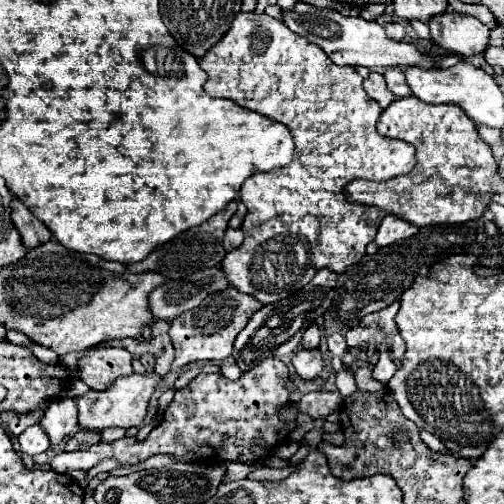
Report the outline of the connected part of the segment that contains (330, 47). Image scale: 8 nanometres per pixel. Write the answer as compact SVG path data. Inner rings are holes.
M296 2L294 8L282 10L284 24L296 32L298 36L310 40L312 44L320 46L326 56L338 66L366 66L366 68L404 68L404 66L418 66L418 68L434 68L434 62L440 56L426 56L416 50L414 44L408 42L394 42L386 38L384 28L378 22L366 22L362 18L346 18L340 12L316 8L306 2Z

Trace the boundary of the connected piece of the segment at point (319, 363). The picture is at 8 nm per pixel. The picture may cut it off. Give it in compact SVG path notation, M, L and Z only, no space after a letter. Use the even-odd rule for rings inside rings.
M300 350L294 354L292 358L292 366L296 370L296 374L302 380L312 380L316 378L322 368L324 368L324 360L322 360L322 352L320 350Z

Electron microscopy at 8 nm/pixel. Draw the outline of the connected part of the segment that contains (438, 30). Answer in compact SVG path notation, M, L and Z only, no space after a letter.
M448 10L432 18L428 26L432 40L448 52L460 56L476 56L488 48L490 28L474 16Z

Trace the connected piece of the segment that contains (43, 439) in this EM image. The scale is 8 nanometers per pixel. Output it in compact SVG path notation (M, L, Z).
M34 424L30 428L26 428L20 436L18 436L18 442L20 442L20 448L24 454L30 454L30 456L36 456L36 454L42 454L48 450L50 446L50 440L46 436L46 432L42 432L40 424Z

